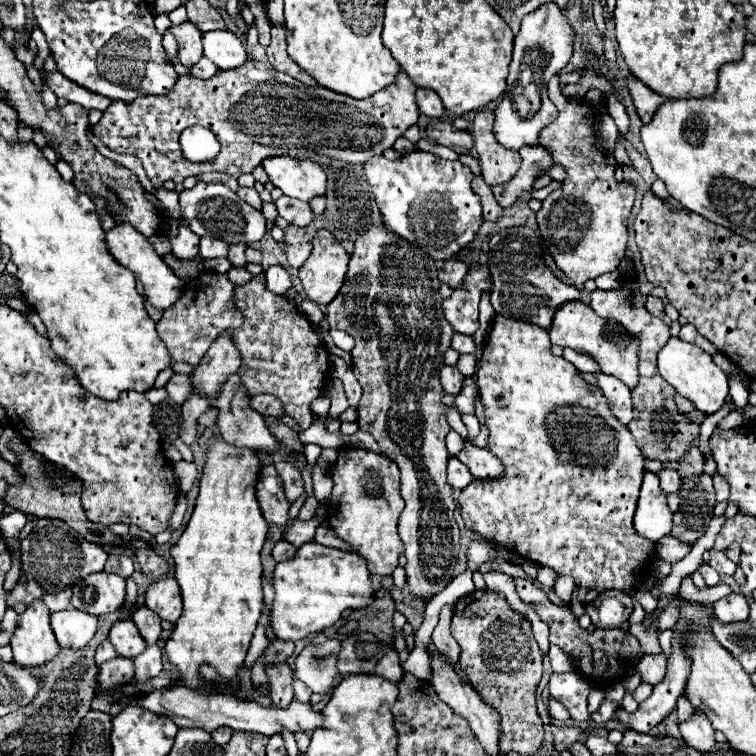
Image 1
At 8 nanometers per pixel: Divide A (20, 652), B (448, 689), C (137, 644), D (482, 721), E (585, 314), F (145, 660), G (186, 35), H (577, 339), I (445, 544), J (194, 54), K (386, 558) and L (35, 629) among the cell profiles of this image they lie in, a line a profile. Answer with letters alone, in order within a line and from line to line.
A L
B D
C
E H
F
G J
I
K

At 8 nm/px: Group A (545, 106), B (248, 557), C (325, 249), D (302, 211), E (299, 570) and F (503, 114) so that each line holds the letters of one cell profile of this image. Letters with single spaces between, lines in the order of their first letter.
A F
B
C
D
E

